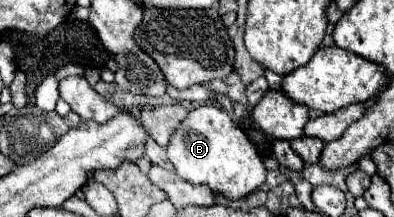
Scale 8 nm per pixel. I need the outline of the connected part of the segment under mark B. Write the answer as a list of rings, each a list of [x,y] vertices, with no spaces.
[[[212,104],[190,110],[182,128],[166,146],[166,154],[180,178],[190,184],[210,186],[228,200],[244,200],[266,182],[268,170],[255,146],[222,108]]]

